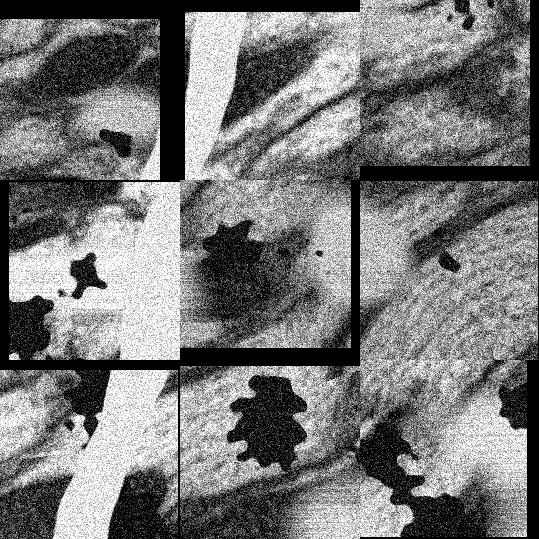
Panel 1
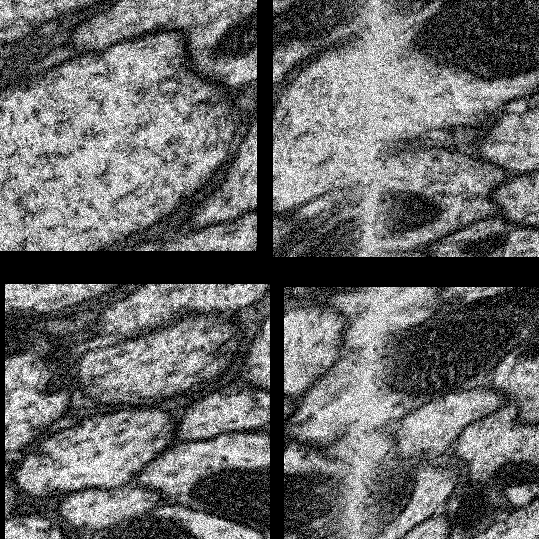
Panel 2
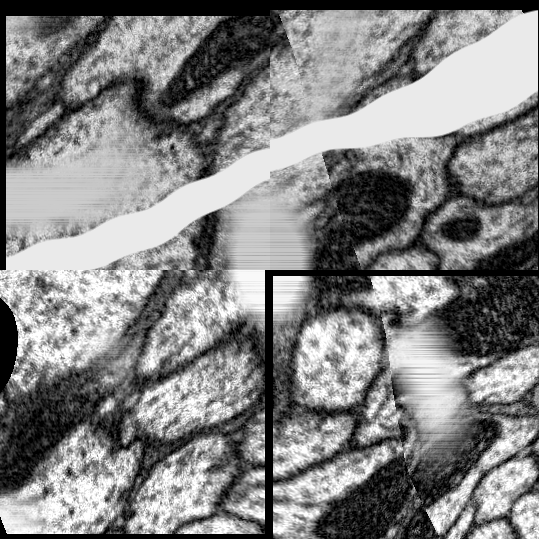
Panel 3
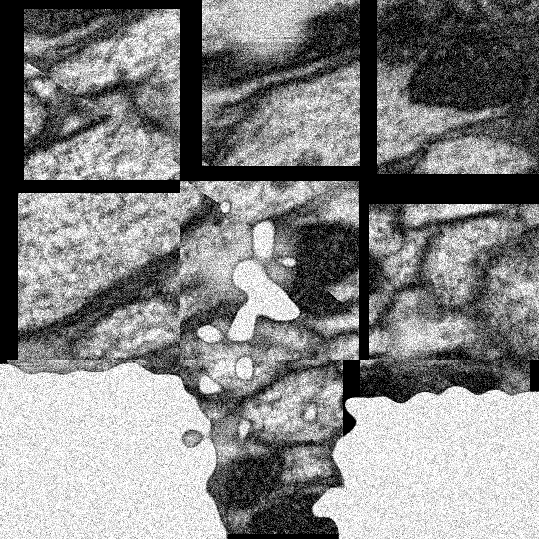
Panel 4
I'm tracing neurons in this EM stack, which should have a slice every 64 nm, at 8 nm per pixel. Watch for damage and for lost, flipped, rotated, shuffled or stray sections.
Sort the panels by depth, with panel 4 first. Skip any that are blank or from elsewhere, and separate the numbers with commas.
4, 1, 3, 2

